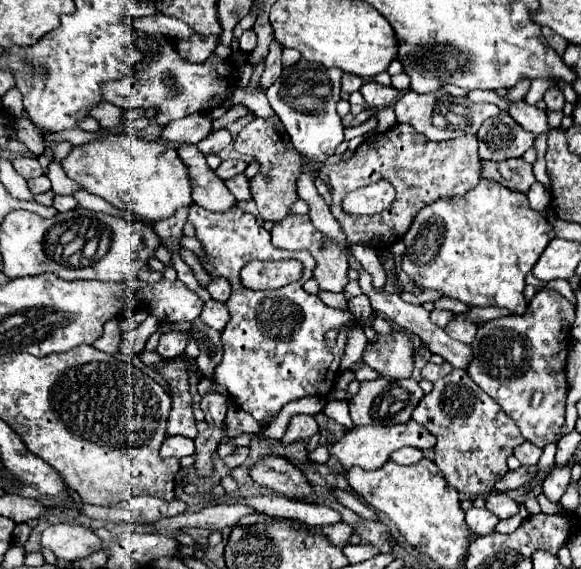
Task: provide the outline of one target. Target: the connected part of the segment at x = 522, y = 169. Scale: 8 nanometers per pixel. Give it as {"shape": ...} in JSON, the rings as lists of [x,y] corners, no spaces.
{"shape":[[[512,158],[500,162],[483,160],[481,162],[481,176],[485,180],[493,180],[513,192],[527,194],[535,182],[533,166],[523,158]]]}

